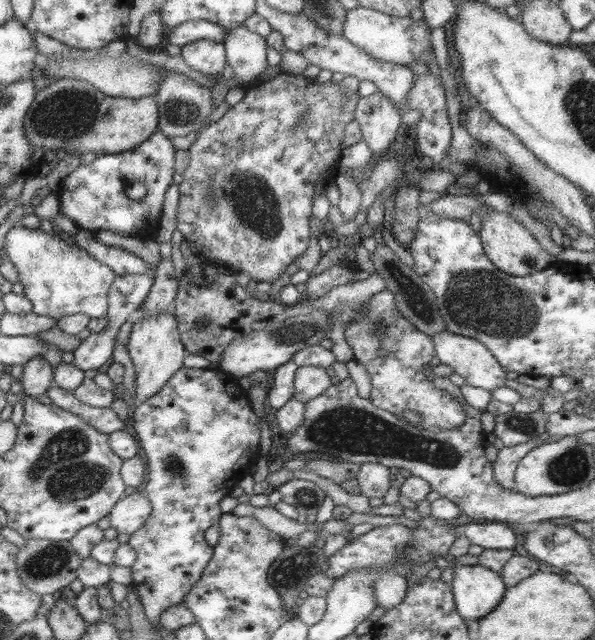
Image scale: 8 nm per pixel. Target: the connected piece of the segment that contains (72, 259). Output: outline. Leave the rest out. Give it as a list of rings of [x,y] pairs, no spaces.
[[[12,226],[4,237],[3,250],[23,285],[24,296],[31,302],[32,313],[53,319],[81,313],[90,318],[103,318],[108,310],[108,287],[116,276],[111,268],[93,260],[85,250],[57,236],[45,234],[40,228]]]

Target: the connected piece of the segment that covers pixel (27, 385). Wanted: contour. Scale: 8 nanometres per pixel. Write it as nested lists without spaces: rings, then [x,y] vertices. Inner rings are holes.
[[[41,354],[22,364],[22,378],[20,381],[25,395],[33,399],[45,395],[52,385],[51,366]]]

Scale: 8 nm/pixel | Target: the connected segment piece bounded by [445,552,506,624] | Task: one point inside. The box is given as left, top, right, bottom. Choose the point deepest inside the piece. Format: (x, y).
(476, 590)

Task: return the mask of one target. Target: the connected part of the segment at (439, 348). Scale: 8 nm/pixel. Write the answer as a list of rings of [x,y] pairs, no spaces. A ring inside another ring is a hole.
[[[447,330],[437,331],[430,336],[434,344],[434,356],[441,364],[447,364],[453,373],[462,377],[464,384],[475,386],[490,393],[499,386],[505,386],[504,381],[509,376],[497,359],[485,348],[485,345],[461,334],[453,334]]]

